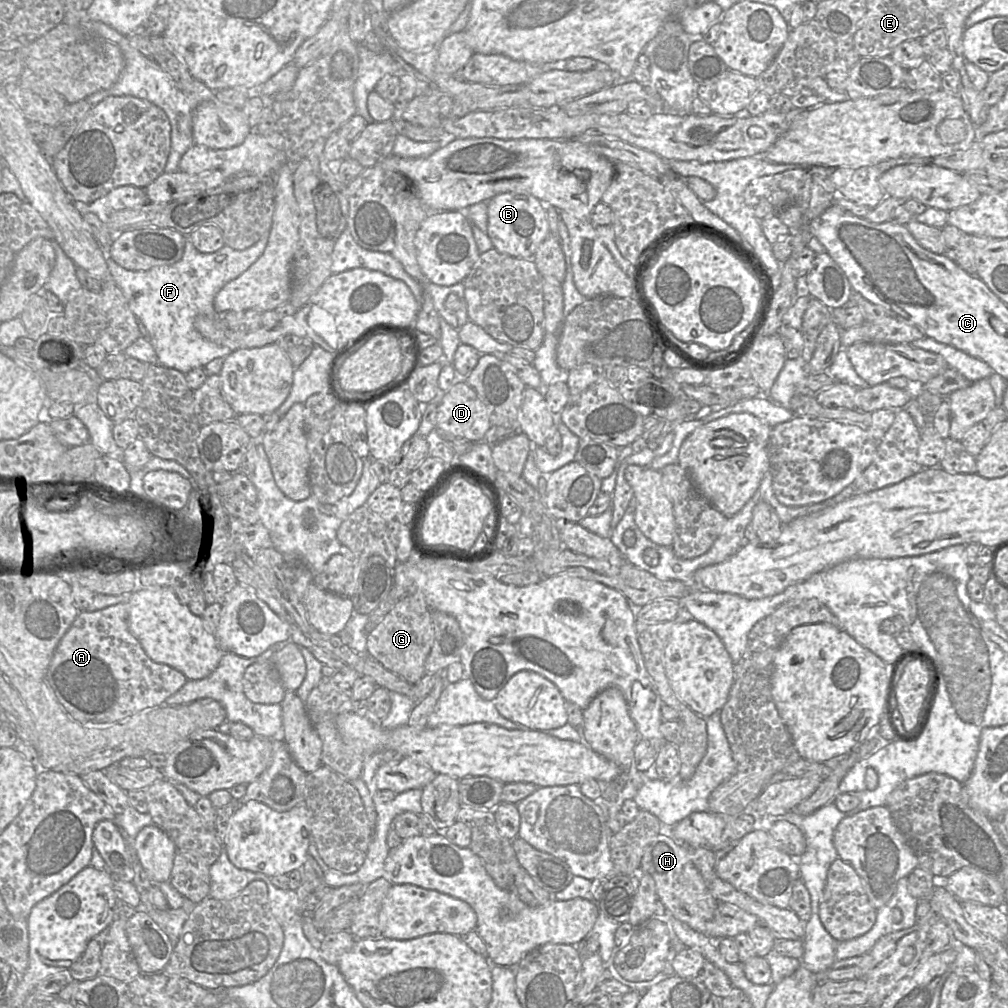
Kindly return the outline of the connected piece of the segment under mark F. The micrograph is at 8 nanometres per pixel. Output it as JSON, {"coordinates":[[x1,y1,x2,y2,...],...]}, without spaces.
{"coordinates":[[264,235,245,250,224,245,212,253,198,251,186,238,183,256,177,263,145,271,127,270,106,255,111,279,121,289,131,311,147,329,148,340,158,356,159,364,186,374,232,352,229,347,206,339,195,327,195,321,199,316,219,316,214,309,216,294,257,261,267,246,268,236]]}

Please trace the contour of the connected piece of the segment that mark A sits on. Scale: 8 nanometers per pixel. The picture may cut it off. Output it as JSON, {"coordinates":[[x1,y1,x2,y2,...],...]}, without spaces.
{"coordinates":[[119,603,97,611,80,611,60,640,51,659,46,682,71,718,85,725,110,725,148,708,165,703,187,682,185,675,152,661,128,628,128,603]]}

